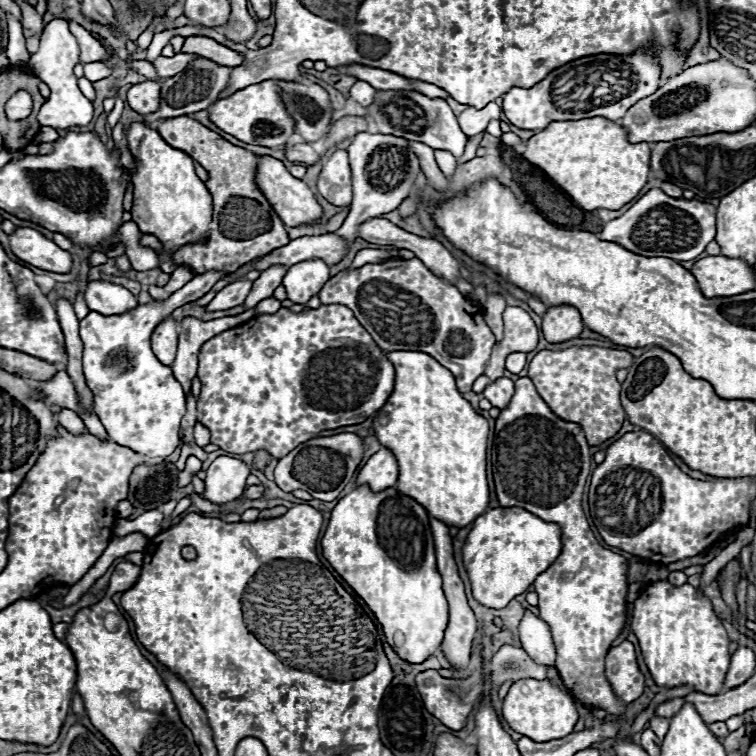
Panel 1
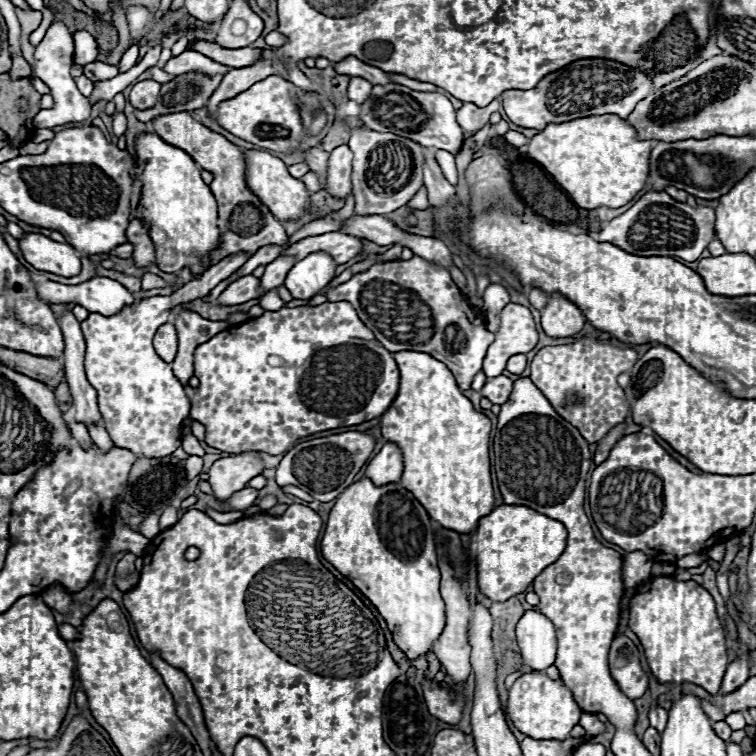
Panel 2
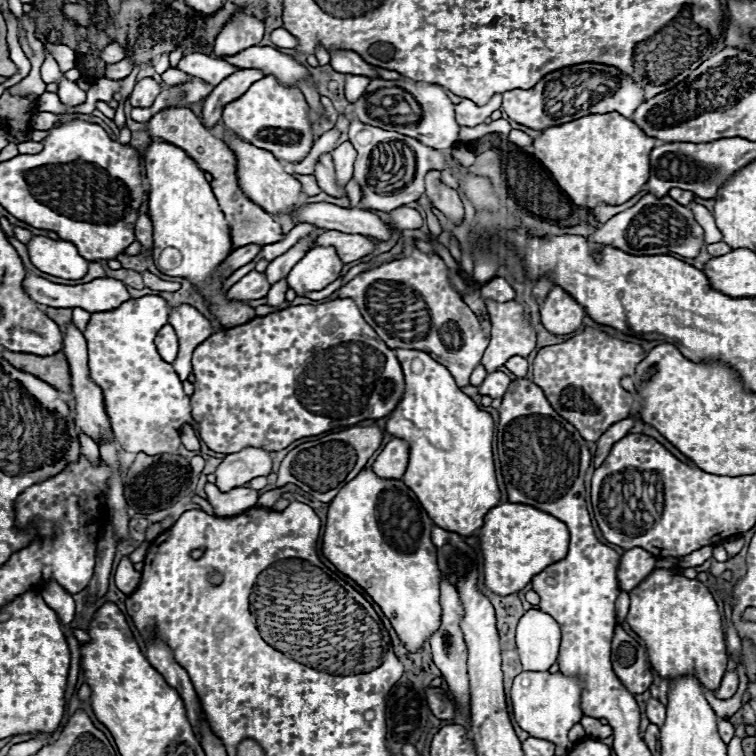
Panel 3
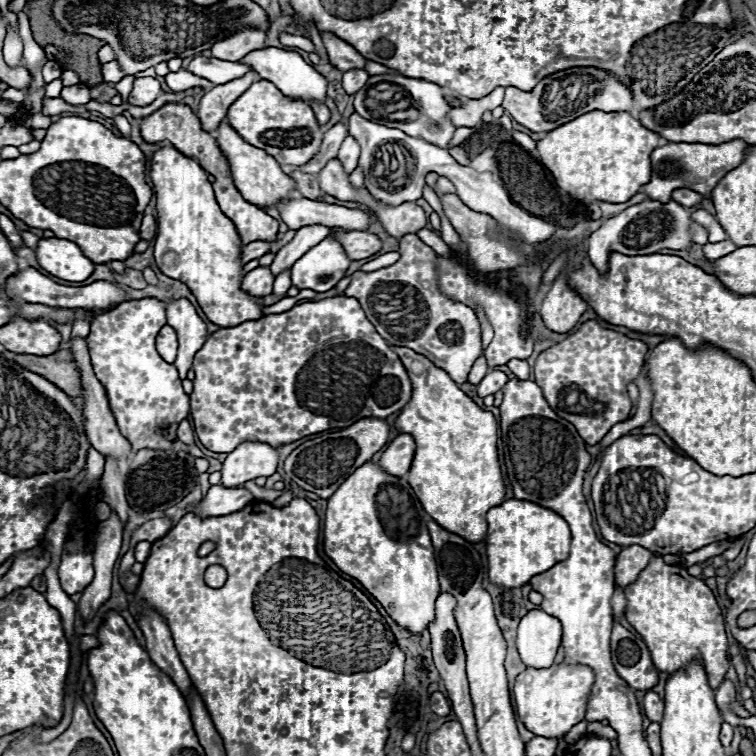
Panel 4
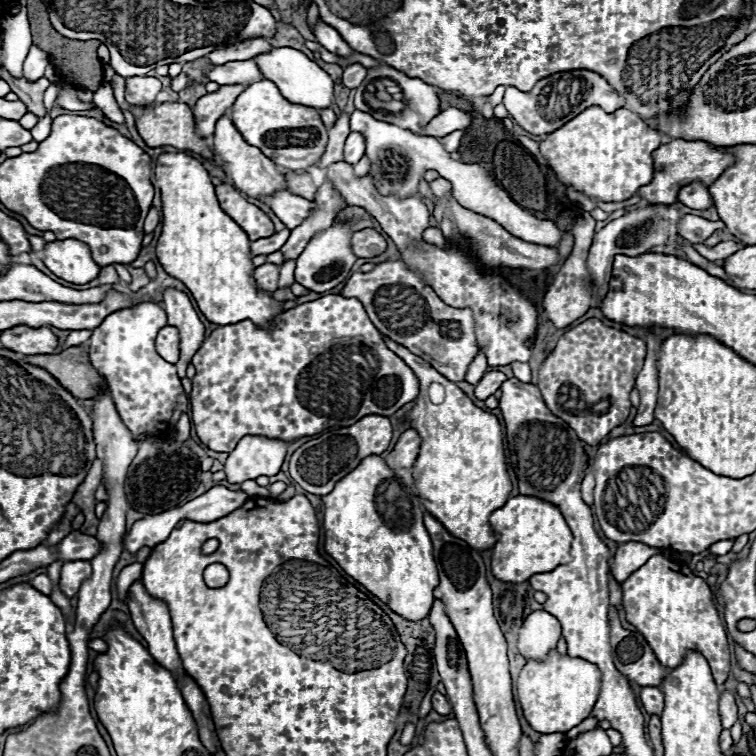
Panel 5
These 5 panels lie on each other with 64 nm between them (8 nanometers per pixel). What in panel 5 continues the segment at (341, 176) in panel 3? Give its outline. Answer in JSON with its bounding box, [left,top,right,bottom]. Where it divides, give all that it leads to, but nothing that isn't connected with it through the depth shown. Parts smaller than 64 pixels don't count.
[344,132,366,164]

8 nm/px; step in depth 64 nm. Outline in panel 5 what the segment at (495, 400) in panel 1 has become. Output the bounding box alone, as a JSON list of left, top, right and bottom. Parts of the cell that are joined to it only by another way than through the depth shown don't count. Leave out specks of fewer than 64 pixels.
[476,372,508,400]

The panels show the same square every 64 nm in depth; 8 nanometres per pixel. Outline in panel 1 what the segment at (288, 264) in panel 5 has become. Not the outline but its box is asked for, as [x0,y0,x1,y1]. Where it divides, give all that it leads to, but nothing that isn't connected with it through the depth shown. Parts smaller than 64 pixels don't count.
[256,296,282,314]

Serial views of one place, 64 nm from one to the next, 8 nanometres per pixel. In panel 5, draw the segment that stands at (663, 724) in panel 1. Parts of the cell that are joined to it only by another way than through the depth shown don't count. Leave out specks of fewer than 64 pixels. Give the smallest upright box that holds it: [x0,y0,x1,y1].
[640,686,664,714]

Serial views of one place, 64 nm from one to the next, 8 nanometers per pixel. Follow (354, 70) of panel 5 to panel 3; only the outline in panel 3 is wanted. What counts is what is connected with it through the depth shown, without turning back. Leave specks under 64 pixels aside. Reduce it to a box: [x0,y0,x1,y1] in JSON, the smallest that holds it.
[346,74,368,102]

